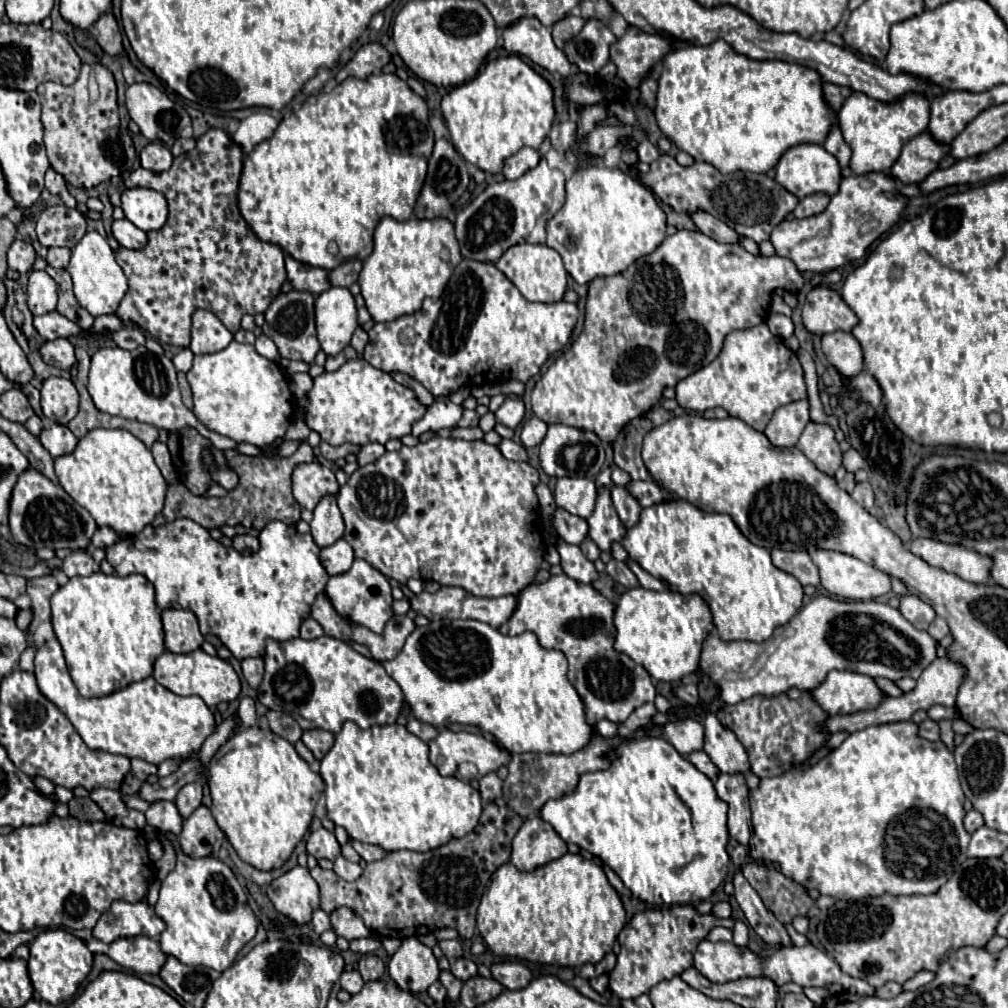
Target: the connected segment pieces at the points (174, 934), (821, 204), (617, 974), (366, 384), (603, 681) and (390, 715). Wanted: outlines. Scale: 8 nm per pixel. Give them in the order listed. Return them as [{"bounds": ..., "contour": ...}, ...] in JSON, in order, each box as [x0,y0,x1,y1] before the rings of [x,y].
[{"bounds":[154,847,258,971],"contour":[[[176,847],[176,869],[162,881],[154,913],[166,923],[166,929],[160,935],[160,947],[166,955],[174,955],[184,965],[210,967],[216,971],[226,971],[234,963],[238,951],[256,935],[258,929],[258,919],[248,905],[248,895],[238,883],[234,871],[216,857],[190,859],[190,855],[180,847]]]},{"bounds":[794,193,830,219],"contour":[[[814,193],[814,195],[808,195],[804,197],[798,207],[794,209],[794,215],[796,219],[804,219],[804,217],[810,217],[810,215],[818,215],[826,209],[826,205],[830,203],[830,197],[828,195],[822,195],[822,193]]]},{"bounds":[610,905,734,999],"contour":[[[694,905],[656,907],[636,913],[618,935],[620,953],[616,967],[610,971],[610,991],[616,999],[634,999],[642,993],[648,993],[660,981],[680,975],[692,967],[692,955],[698,943],[706,939],[710,929],[716,926],[732,930],[734,921],[732,918],[719,919],[712,913],[702,915]]]},{"bounds":[306,359,428,445],"contour":[[[350,359],[340,369],[316,377],[308,401],[306,425],[330,445],[366,445],[372,441],[386,443],[400,439],[410,433],[412,425],[420,421],[428,409],[416,399],[412,389],[396,383],[388,373],[366,363],[366,359]]]},{"bounds":[500,575,656,727],"contour":[[[552,575],[542,585],[530,585],[518,595],[518,607],[512,617],[500,627],[504,635],[520,635],[524,631],[532,631],[538,635],[538,641],[544,649],[562,651],[568,659],[568,679],[578,691],[584,707],[586,707],[586,721],[590,727],[596,727],[600,719],[610,719],[614,723],[624,723],[628,715],[646,701],[654,701],[656,689],[652,677],[644,667],[634,663],[628,655],[618,653],[614,649],[614,603],[608,601],[602,593],[598,593],[592,585],[578,583],[568,575]]]},{"bounds":[258,637,404,733],"contour":[[[318,637],[312,641],[290,639],[284,643],[268,639],[266,673],[258,687],[258,701],[268,709],[292,715],[304,731],[324,729],[338,733],[346,721],[368,729],[372,725],[396,723],[404,695],[386,669],[352,649],[340,639]]]}]

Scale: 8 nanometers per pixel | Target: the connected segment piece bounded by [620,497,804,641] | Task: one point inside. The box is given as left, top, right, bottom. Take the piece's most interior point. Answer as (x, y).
(691, 551)

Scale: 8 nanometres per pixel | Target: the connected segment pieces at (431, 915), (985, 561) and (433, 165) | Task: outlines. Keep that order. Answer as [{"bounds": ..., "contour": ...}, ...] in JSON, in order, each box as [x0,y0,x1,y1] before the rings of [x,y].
[{"bounds":[310,803,524,939],"contour":[[[486,803],[480,823],[474,827],[472,833],[468,833],[462,839],[452,839],[450,843],[418,853],[418,851],[394,851],[388,853],[384,859],[368,863],[362,877],[356,881],[344,881],[334,871],[326,871],[322,867],[310,869],[312,877],[316,879],[320,887],[320,907],[326,913],[332,913],[338,907],[348,907],[360,919],[364,925],[374,931],[380,937],[418,937],[422,933],[432,933],[442,927],[452,927],[458,931],[462,939],[470,939],[476,931],[476,909],[480,905],[480,897],[490,881],[490,875],[510,859],[510,843],[518,831],[518,827],[524,823],[522,817],[508,811],[508,807],[500,807],[496,803]]]},{"bounds":[910,537,992,583],"contour":[[[918,537],[912,541],[910,551],[922,557],[928,565],[954,573],[970,583],[988,583],[992,559],[988,555],[980,555],[974,549],[962,545],[942,543],[938,539]]]},{"bounds":[414,139,470,219],"contour":[[[436,139],[434,151],[428,159],[428,177],[424,181],[424,187],[422,187],[420,195],[418,195],[414,215],[418,219],[440,217],[442,211],[450,209],[456,203],[456,199],[466,191],[468,181],[470,181],[470,175],[468,175],[466,161],[462,159],[462,155],[458,155],[458,151],[454,149],[454,145],[448,139]]]}]

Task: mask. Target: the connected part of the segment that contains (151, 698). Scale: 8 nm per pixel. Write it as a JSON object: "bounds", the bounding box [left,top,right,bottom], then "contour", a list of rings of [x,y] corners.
{"bounds":[34,639,216,765],"contour":[[[56,639],[46,641],[36,649],[34,663],[40,691],[70,719],[90,749],[102,749],[124,757],[140,757],[158,765],[166,759],[186,759],[192,753],[198,753],[206,737],[216,731],[214,713],[200,697],[180,697],[158,685],[154,677],[132,683],[126,689],[106,697],[82,697],[70,679],[62,647]]]}

